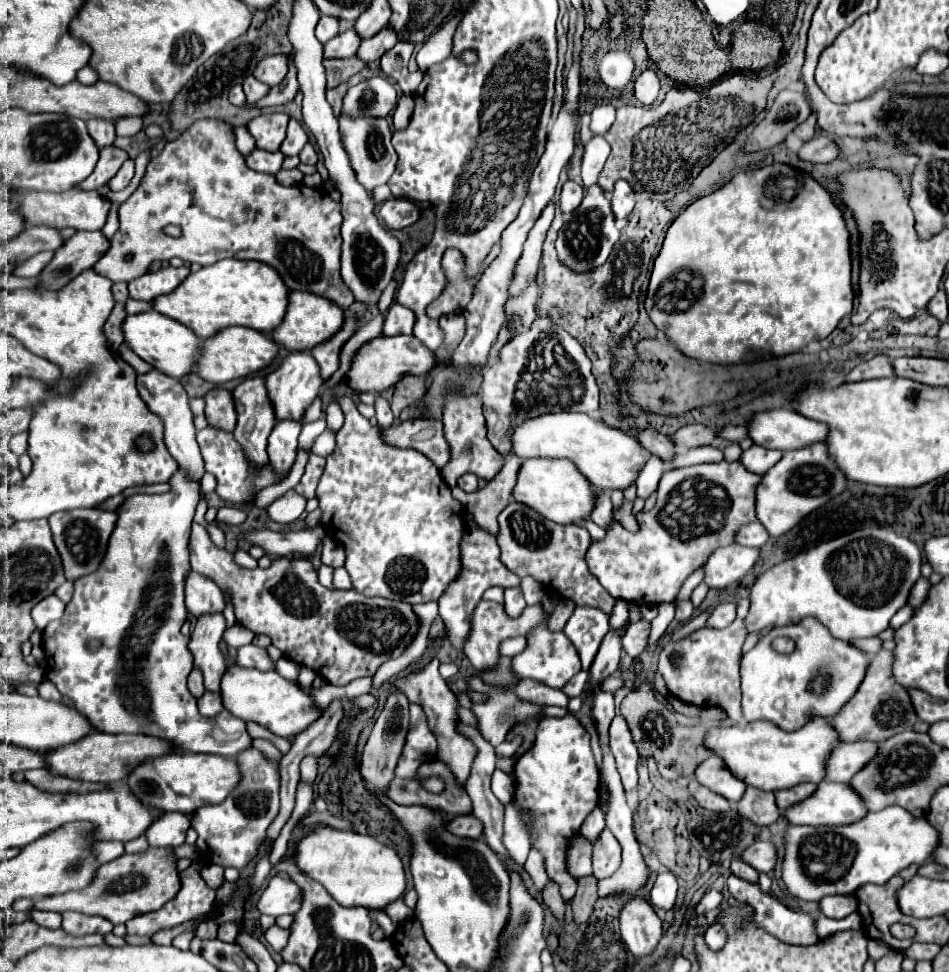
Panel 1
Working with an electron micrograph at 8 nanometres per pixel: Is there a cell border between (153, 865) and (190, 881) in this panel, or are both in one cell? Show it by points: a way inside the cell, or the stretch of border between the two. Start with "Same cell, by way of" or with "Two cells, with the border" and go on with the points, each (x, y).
Two cells, with the border (125, 923), (139, 914), (160, 910), (161, 906), (175, 898), (180, 890), (179, 873)

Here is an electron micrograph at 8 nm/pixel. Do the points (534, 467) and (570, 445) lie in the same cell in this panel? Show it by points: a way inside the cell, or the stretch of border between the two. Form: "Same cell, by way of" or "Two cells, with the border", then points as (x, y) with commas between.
Two cells, with the border (523, 459), (556, 458), (570, 460), (589, 479), (589, 482), (592, 482), (597, 488), (600, 488), (600, 491)

